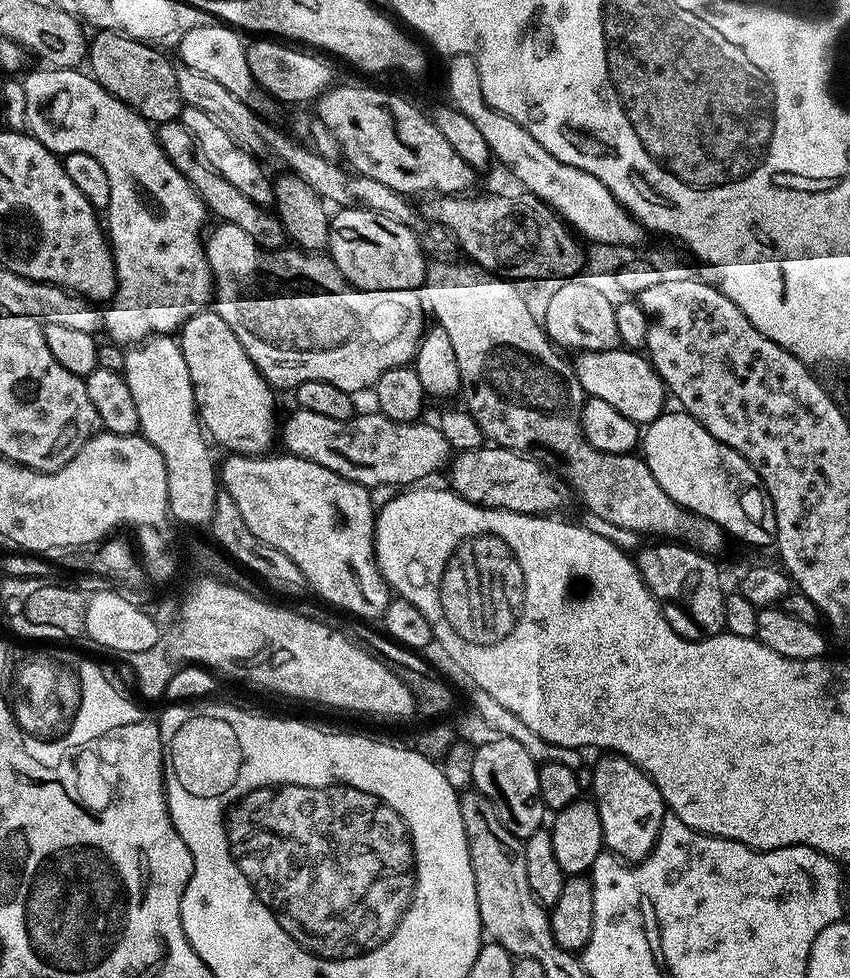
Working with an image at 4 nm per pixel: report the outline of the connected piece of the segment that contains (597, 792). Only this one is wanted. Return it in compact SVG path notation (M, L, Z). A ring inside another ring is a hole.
M604 754L597 764L591 765L591 799L602 822L604 848L624 862L639 862L650 853L656 844L660 827L664 824L666 805L658 786L633 760L625 756Z

